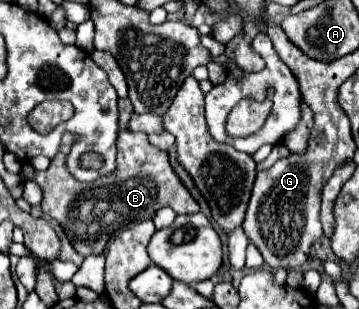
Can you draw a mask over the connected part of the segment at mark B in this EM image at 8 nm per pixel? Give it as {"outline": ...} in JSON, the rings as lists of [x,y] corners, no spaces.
{"outline":[[[120,99],[120,133],[118,133],[118,167],[114,173],[100,177],[94,183],[78,183],[68,175],[64,165],[64,153],[60,153],[46,171],[36,171],[32,181],[42,189],[42,209],[44,215],[60,221],[70,243],[84,257],[98,255],[104,251],[108,239],[118,231],[152,219],[158,209],[172,207],[176,213],[198,213],[200,205],[184,187],[184,183],[174,173],[168,153],[150,145],[144,133],[128,131],[128,119],[132,115],[130,99]]]}

